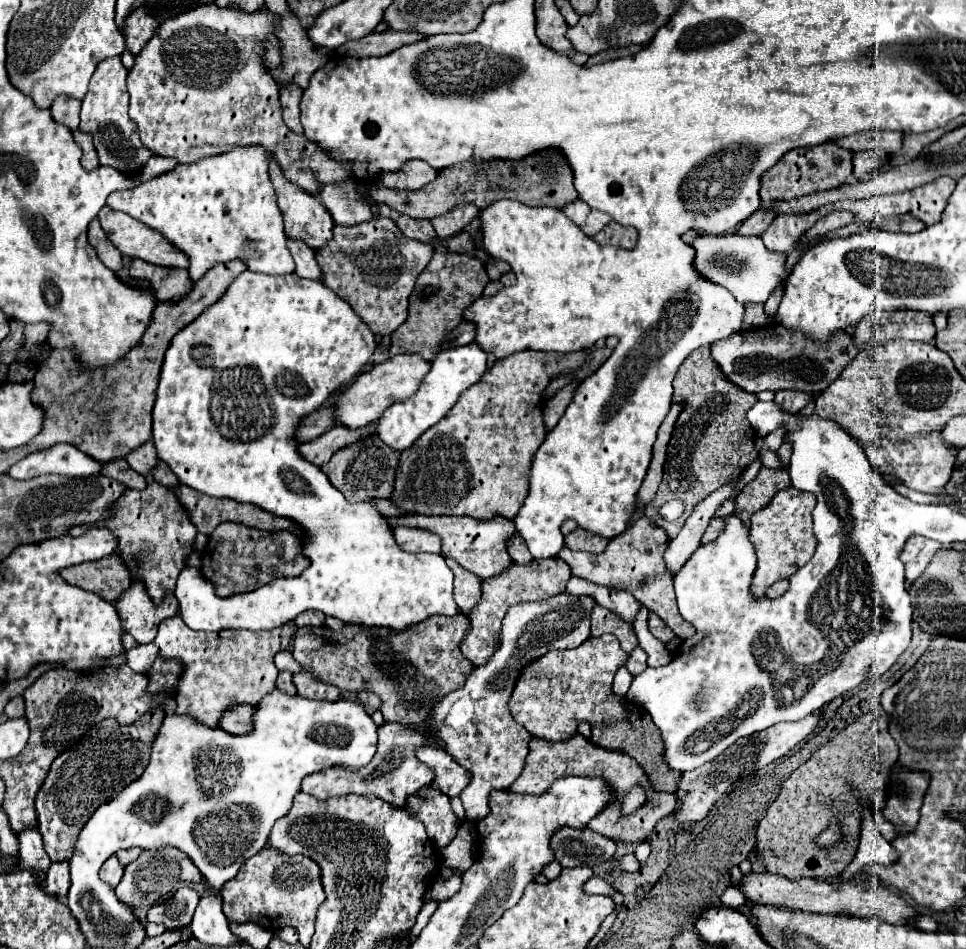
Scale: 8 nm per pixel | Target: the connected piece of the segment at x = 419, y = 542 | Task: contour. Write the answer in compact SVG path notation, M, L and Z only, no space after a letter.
M396 526L394 538L396 538L398 546L402 550L406 550L406 552L432 552L432 554L440 554L440 550L442 550L442 540L432 530Z

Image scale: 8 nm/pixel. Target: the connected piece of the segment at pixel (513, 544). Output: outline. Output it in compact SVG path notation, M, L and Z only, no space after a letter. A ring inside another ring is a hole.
M518 532L512 534L512 538L506 542L506 550L508 550L510 558L512 558L516 564L528 564L528 562L532 560L532 554L528 552L526 542L524 542L524 538L522 538Z

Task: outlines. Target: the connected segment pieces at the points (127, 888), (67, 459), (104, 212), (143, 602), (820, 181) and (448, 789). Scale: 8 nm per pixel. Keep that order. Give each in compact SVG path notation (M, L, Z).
M166 846L158 850L144 850L132 864L124 868L124 878L116 886L116 898L132 908L140 906L152 906L164 896L170 896L176 890L176 884L180 882L200 882L202 874L194 866L194 862L182 854L178 848Z
M52 446L40 454L30 454L16 462L6 474L14 480L30 480L42 474L64 476L92 476L100 472L100 464L92 462L86 454L80 454L74 446Z
M104 206L104 208L100 210L98 220L100 220L104 232L108 234L108 238L114 242L114 246L116 246L122 254L126 254L126 256L130 256L130 258L140 258L140 260L150 262L150 264L156 264L156 266L188 268L188 256L186 256L182 250L178 250L176 246L172 246L158 230L152 230L152 228L146 226L144 222L140 222L140 220L136 220L136 218L124 214L124 212L116 212L116 210L108 208L108 206Z
M132 582L130 588L116 598L114 608L122 620L124 632L132 634L138 644L146 644L154 640L162 620L178 614L178 600L172 594L164 594L164 600L156 606L146 586L142 582Z
M834 142L818 144L812 148L796 148L788 152L772 170L764 174L760 196L766 204L778 202L778 200L792 200L792 198L800 198L820 190L842 186L850 174L852 174L852 154L850 150L844 150Z
M420 748L418 754L420 762L432 766L432 770L436 772L434 784L440 788L442 794L446 796L458 796L468 784L472 774L462 768L450 754L446 754L444 750L436 750L436 748Z

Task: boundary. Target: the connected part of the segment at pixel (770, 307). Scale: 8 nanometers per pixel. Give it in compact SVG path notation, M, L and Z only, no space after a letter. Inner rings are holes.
M778 288L778 290L772 294L772 298L768 298L768 302L764 304L764 312L768 314L768 318L774 318L774 316L776 316L780 300L782 300L782 290Z

